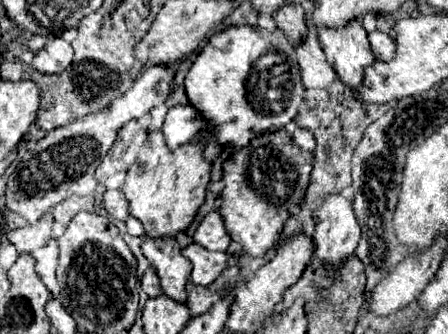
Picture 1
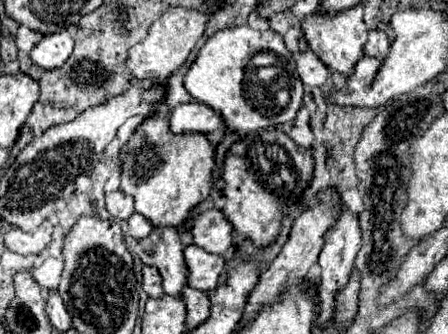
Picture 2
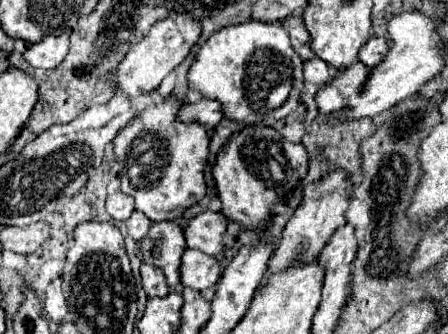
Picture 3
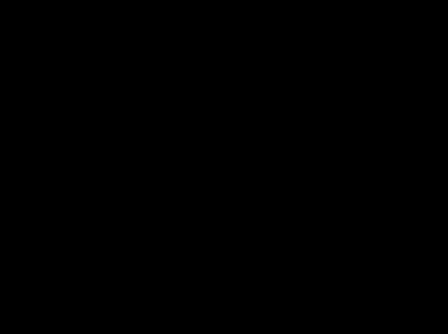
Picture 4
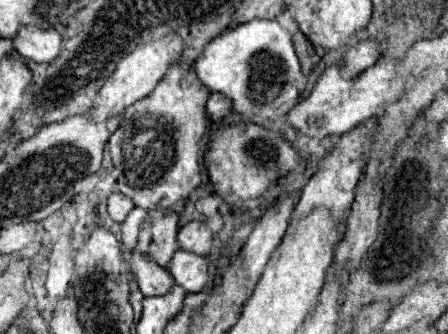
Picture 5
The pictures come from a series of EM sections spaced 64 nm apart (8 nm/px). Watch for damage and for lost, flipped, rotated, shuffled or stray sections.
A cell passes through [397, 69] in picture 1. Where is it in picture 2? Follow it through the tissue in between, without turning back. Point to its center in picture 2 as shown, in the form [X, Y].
[423, 49]

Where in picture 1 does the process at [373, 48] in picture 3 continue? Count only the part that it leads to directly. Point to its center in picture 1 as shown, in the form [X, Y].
[382, 47]

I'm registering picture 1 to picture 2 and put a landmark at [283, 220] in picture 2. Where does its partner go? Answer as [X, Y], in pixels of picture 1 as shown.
[278, 218]

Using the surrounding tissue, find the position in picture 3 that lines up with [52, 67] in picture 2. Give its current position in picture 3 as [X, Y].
[52, 71]

